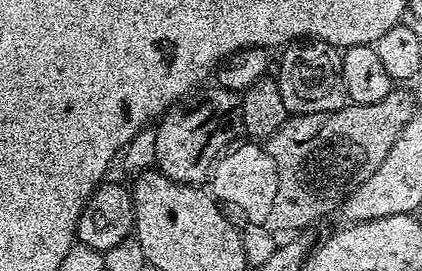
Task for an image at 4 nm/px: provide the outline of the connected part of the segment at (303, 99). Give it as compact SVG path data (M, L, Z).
M308 39L306 42L292 42L282 49L283 61L279 64L279 89L281 90L281 102L285 102L288 113L304 116L305 114L317 114L318 112L332 112L341 110L348 103L345 82L341 74L341 62L343 53L332 44L324 40Z

